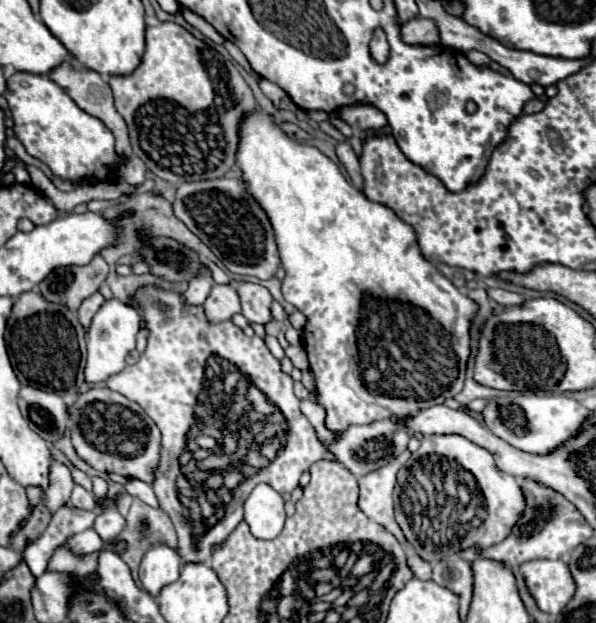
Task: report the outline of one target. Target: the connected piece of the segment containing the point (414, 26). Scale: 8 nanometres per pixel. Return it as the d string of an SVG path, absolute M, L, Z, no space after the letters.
M410 19L402 25L402 41L408 45L440 45L438 27L432 19Z

